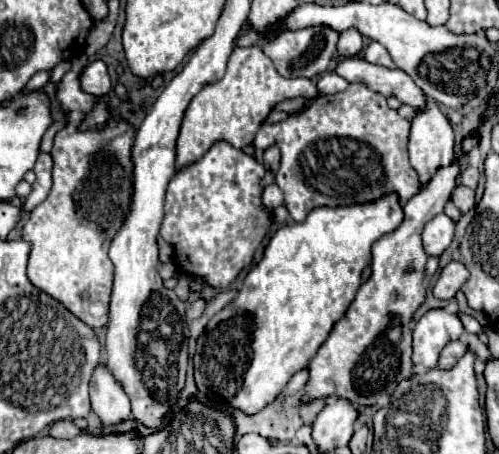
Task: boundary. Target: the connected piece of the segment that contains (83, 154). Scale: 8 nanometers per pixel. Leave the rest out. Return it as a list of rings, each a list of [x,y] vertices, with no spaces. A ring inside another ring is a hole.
[[[84,53],[74,57],[72,69],[62,77],[58,101],[62,109],[70,113],[70,121],[54,139],[54,185],[50,195],[44,203],[32,209],[30,219],[22,229],[22,237],[32,243],[28,261],[28,279],[32,285],[52,295],[72,315],[96,329],[108,323],[108,303],[114,277],[108,243],[128,213],[134,129],[122,121],[112,121],[104,131],[78,131],[86,111],[94,105],[94,97],[80,89],[80,73],[86,67],[86,59]]]

